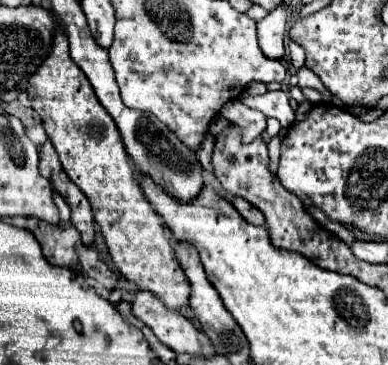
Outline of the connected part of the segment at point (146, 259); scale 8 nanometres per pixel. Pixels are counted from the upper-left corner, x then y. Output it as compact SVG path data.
M63 31L55 33L53 51L35 77L29 79L27 93L31 107L43 119L45 133L51 139L65 173L91 203L93 217L101 227L113 265L139 289L161 297L173 311L189 307L191 283L183 275L183 267L173 253L171 231L145 199L135 179L135 165L123 147L117 125L105 107L101 107L85 73L71 61L67 35Z

